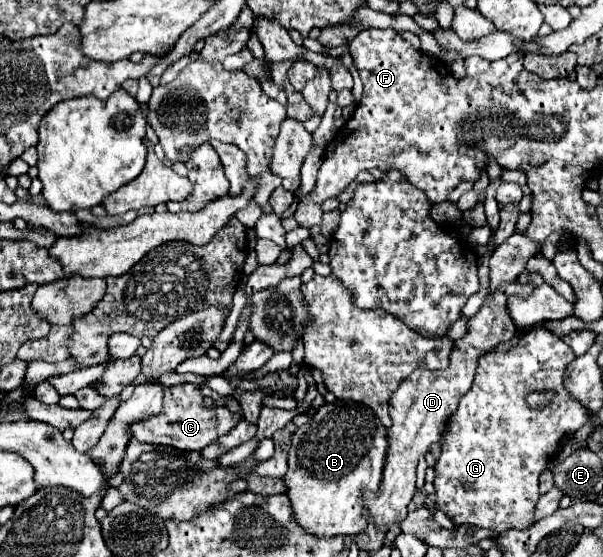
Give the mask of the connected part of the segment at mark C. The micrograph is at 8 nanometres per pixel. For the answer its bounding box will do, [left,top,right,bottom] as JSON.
[129,385,241,451]

